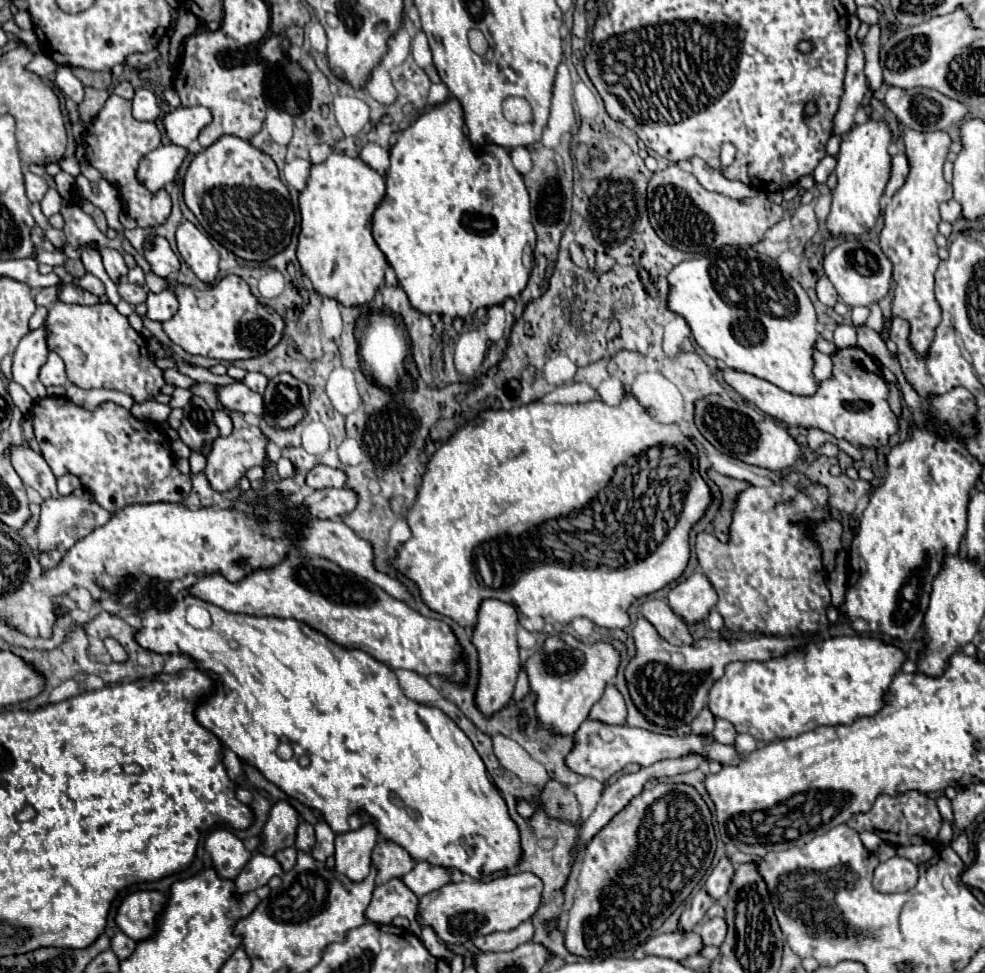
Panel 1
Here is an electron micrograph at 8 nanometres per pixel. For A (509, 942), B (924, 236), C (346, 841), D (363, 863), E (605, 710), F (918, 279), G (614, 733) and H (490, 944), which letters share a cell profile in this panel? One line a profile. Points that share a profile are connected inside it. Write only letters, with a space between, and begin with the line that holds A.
A H
B F
C D
E
G

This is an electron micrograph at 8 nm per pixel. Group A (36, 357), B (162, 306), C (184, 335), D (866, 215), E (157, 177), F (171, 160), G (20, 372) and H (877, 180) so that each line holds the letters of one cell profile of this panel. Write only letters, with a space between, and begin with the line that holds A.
A G
B
C
D H
E F

